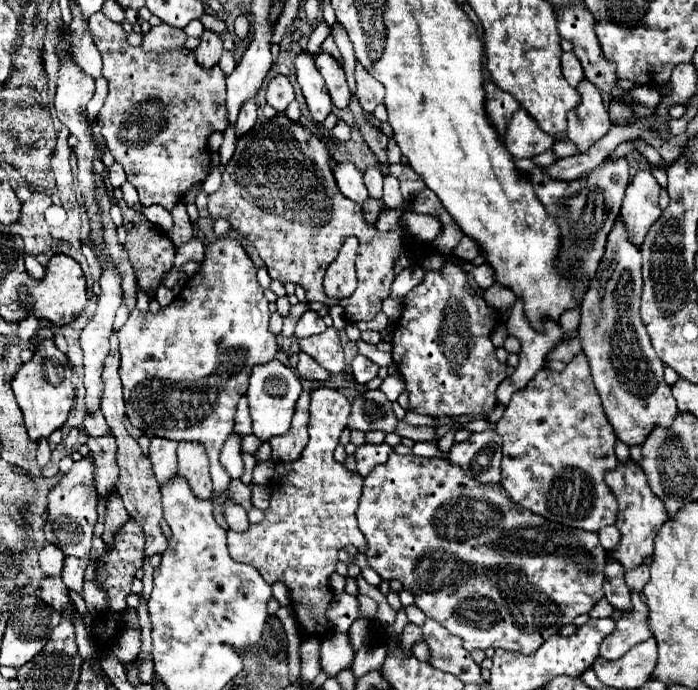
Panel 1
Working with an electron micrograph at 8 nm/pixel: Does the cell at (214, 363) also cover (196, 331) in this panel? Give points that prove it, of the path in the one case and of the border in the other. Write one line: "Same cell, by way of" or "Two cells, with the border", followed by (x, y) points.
Same cell, by way of (208, 345)

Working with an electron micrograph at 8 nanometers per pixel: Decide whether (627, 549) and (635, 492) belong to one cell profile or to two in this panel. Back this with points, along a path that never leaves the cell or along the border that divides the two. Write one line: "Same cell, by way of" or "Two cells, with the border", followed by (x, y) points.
Same cell, by way of (625, 546), (632, 540)

